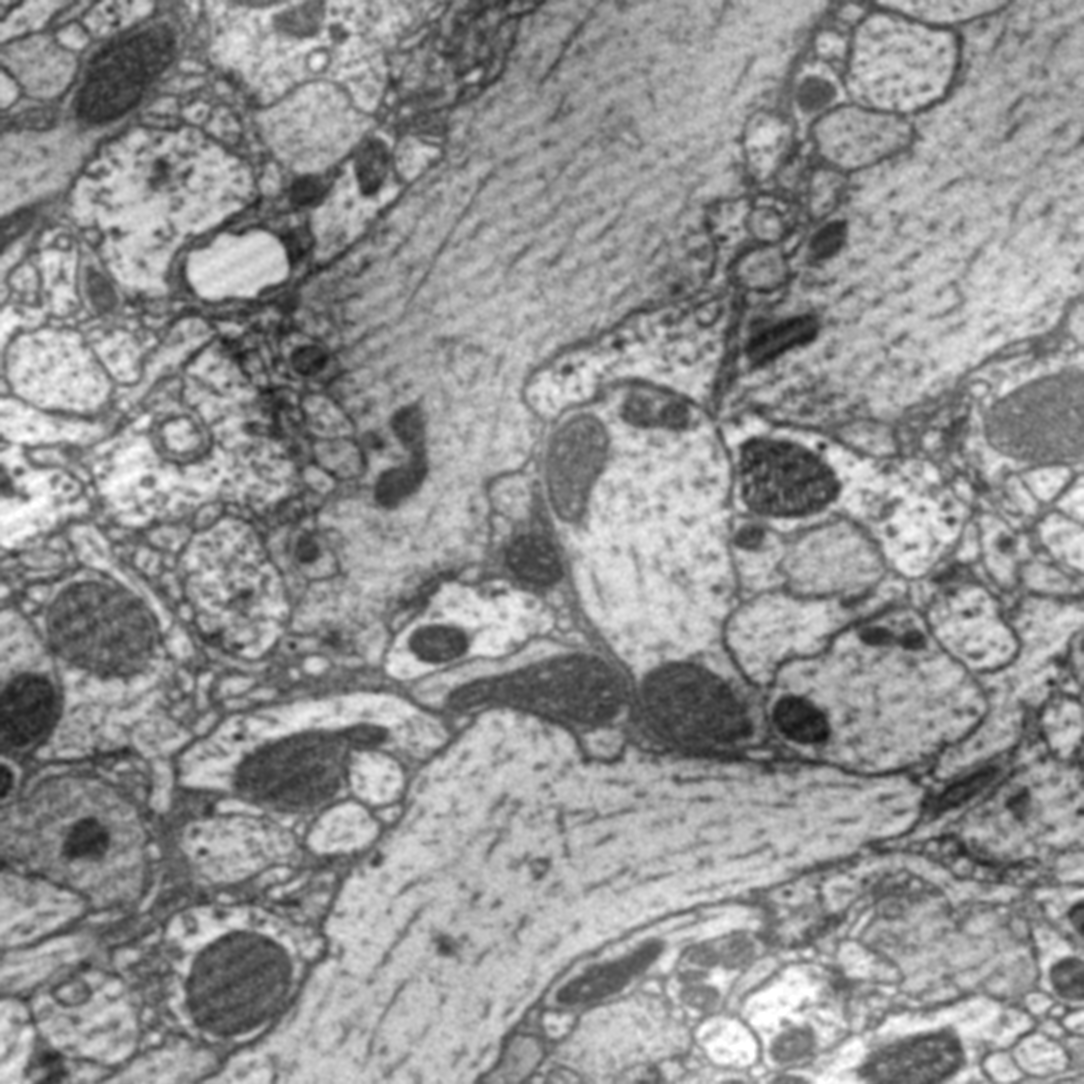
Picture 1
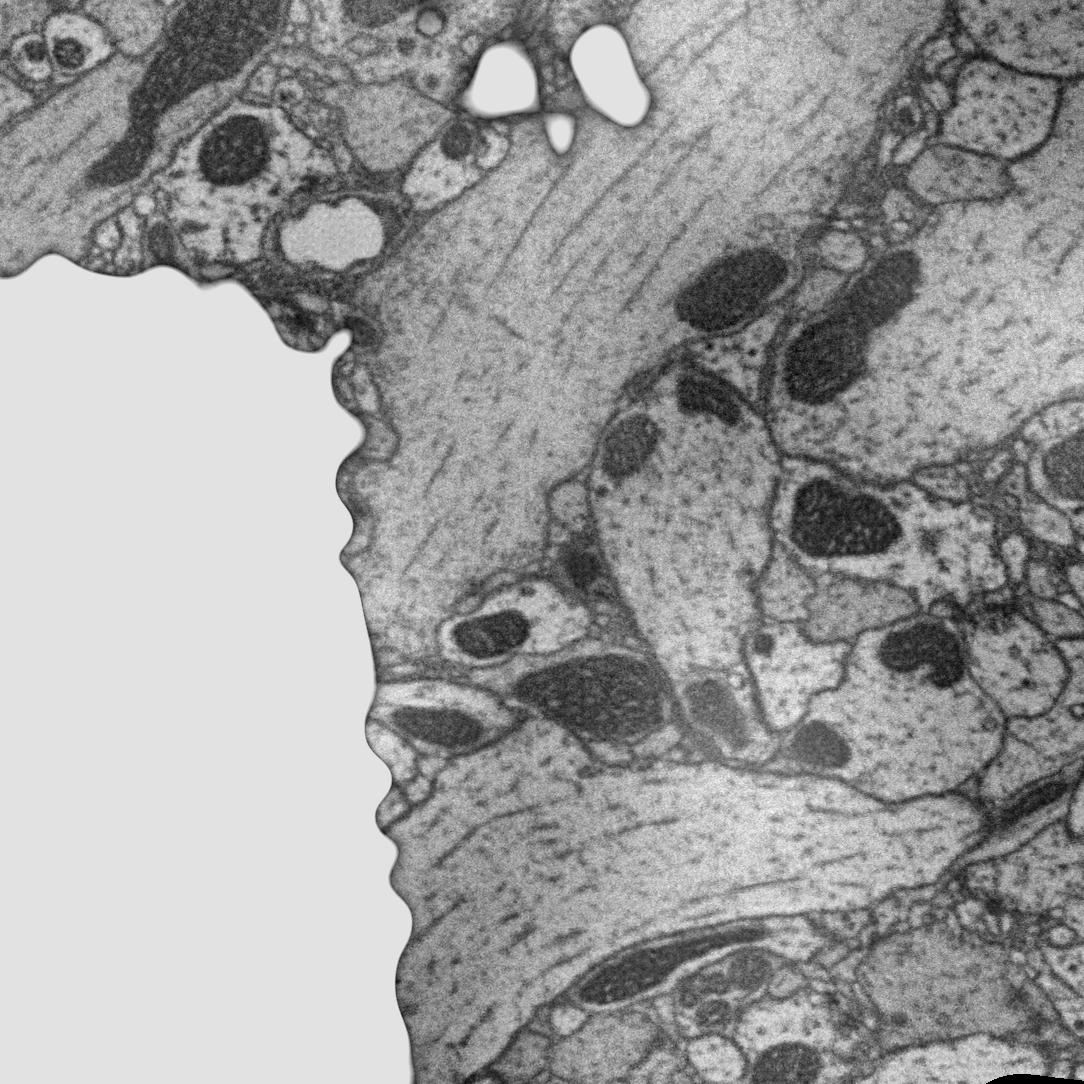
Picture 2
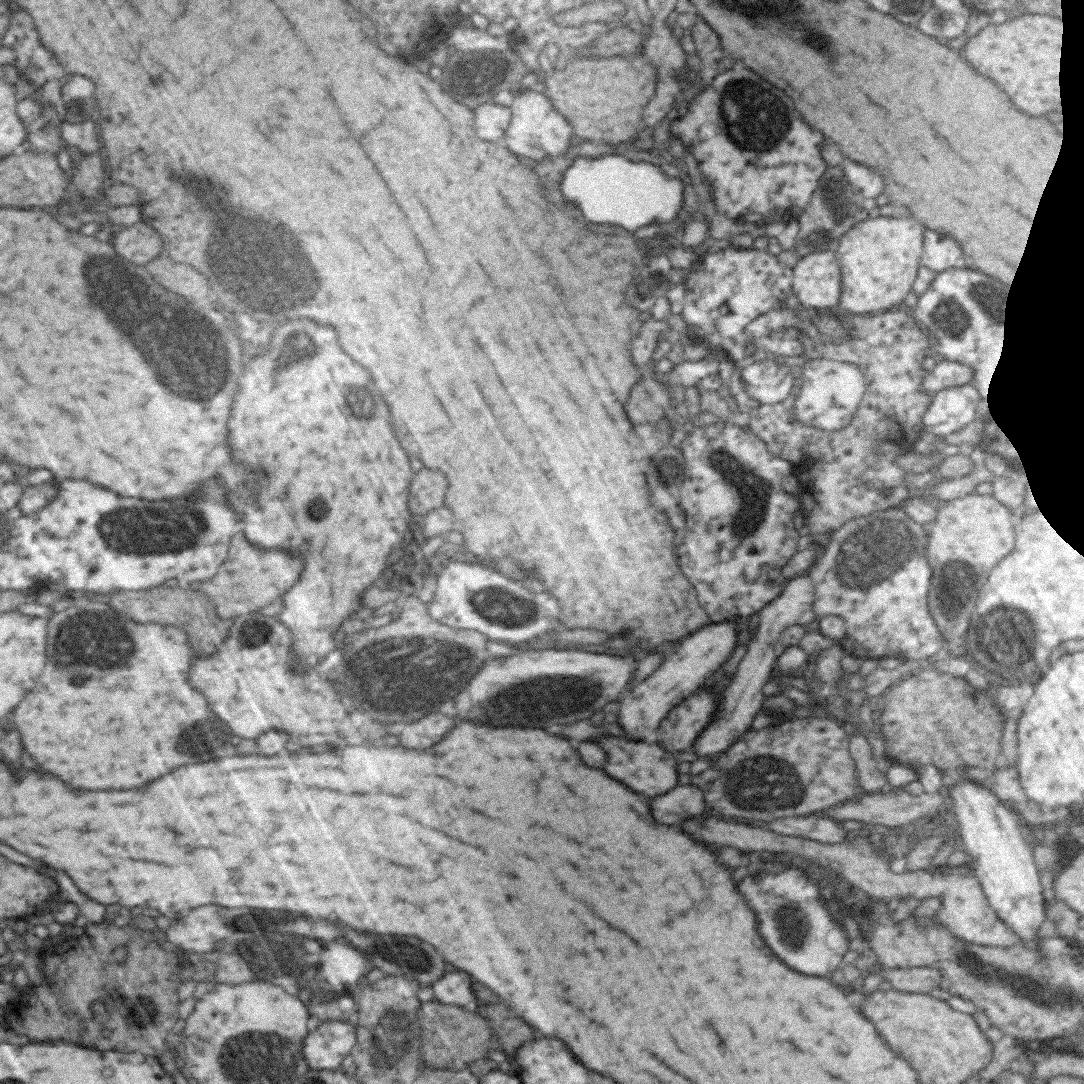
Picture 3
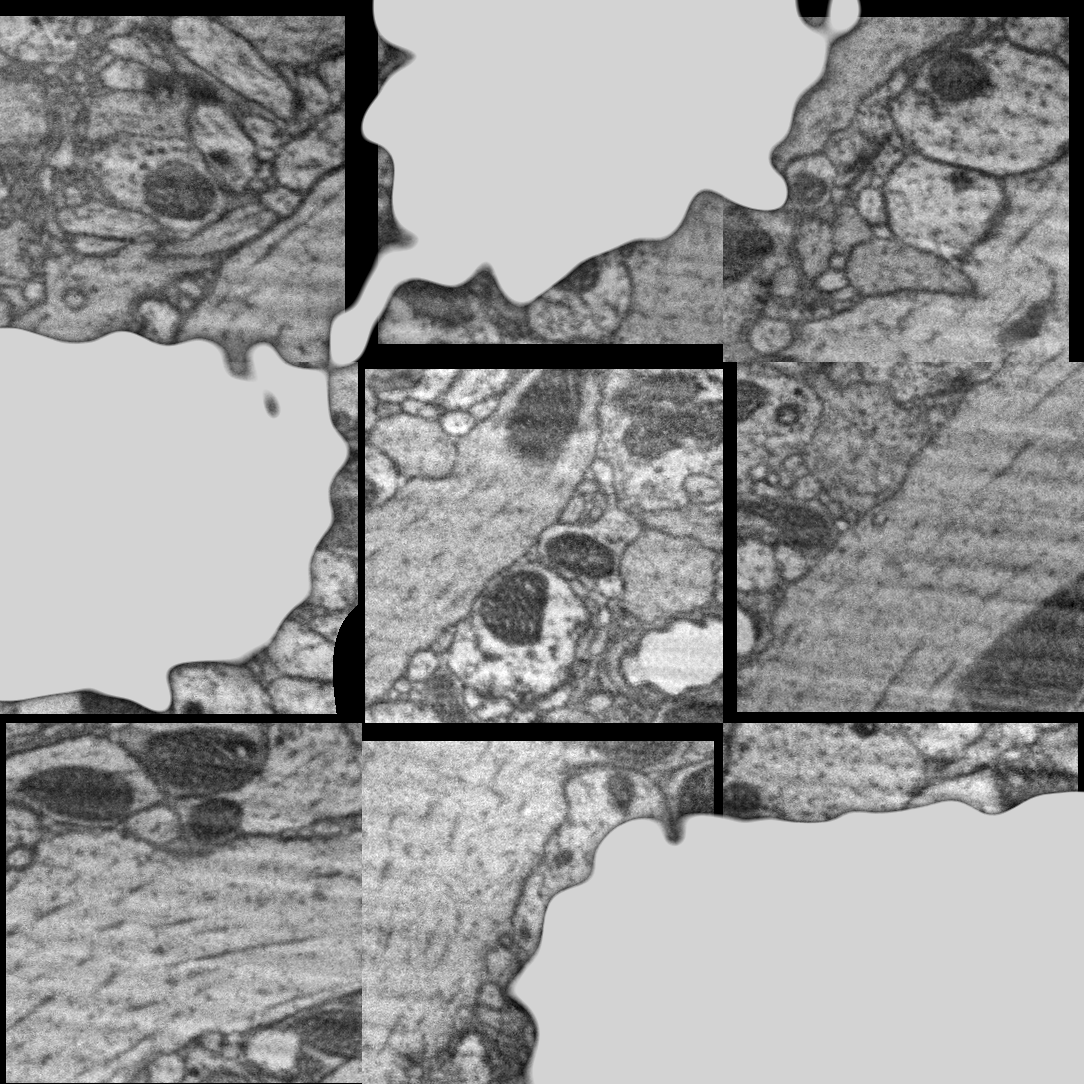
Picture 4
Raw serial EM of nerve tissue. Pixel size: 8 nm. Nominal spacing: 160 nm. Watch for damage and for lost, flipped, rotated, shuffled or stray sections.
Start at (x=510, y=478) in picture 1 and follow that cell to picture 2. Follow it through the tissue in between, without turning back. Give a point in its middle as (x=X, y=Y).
(x=569, y=503)

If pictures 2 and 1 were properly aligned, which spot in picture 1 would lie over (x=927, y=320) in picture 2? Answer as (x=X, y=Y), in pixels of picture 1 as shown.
(x=862, y=286)

